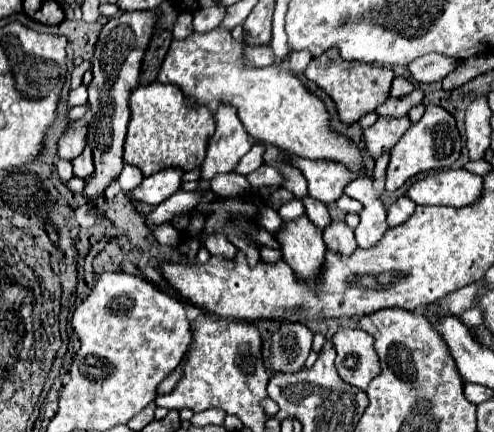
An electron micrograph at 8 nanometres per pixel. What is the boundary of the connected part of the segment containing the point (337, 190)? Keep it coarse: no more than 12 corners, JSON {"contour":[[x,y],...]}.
{"contour":[[292,157],[308,195],[326,205],[342,197],[354,175],[342,163]]}

